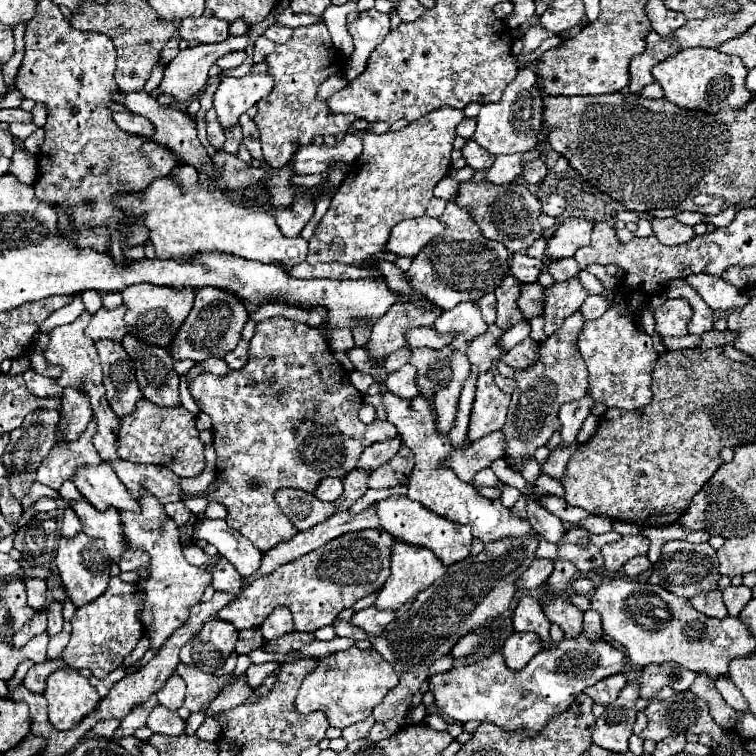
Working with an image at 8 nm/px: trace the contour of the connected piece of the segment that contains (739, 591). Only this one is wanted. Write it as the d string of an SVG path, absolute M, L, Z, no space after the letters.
M728 586L722 590L722 596L724 596L724 604L726 604L726 610L730 616L738 616L740 610L750 602L752 598L752 588L748 586Z

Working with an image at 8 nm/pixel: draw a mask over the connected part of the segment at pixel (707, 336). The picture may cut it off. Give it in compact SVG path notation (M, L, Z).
M710 330L710 332L704 332L702 336L702 342L700 342L700 350L706 350L706 348L718 348L720 344L732 344L734 340L734 334L732 332L718 332L718 330Z

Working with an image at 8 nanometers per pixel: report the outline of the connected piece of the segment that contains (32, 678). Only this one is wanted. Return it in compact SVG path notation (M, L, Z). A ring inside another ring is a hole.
M46 660L46 662L42 662L42 664L34 664L30 670L28 670L28 674L26 674L26 678L22 680L22 684L30 690L30 692L42 692L44 688L46 688L46 676L50 674L50 672L54 672L56 668L66 668L66 664L62 662L62 660Z

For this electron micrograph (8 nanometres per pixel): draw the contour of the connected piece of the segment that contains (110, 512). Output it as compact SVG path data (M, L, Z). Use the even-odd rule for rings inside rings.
M86 498L74 500L74 502L70 502L70 506L76 512L76 516L80 518L84 532L88 536L102 538L106 544L108 556L114 562L118 562L120 554L126 550L126 540L122 534L122 522L118 518L118 512L114 512L114 508L108 508L106 512L98 512Z

